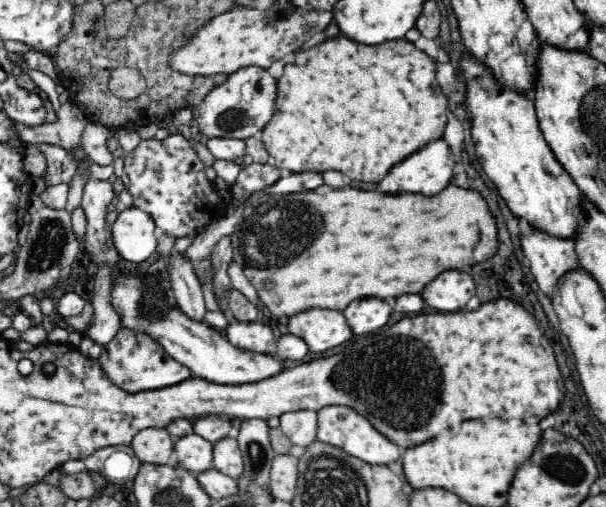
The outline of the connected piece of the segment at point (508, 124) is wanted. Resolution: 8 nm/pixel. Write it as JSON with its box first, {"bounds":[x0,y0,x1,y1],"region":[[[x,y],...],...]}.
{"bounds":[460,51,583,240],"region":[[[466,51],[460,64],[460,77],[465,79],[466,82],[466,101],[467,103],[467,114],[471,117],[471,136],[473,144],[475,145],[475,153],[477,153],[478,161],[481,163],[481,168],[485,171],[485,174],[495,183],[496,190],[503,196],[503,200],[507,202],[507,206],[511,209],[513,214],[518,217],[525,218],[527,222],[536,228],[537,230],[544,230],[547,234],[554,236],[555,238],[562,238],[563,240],[574,240],[577,236],[577,228],[583,224],[583,205],[581,205],[582,192],[579,187],[575,184],[575,181],[571,178],[571,175],[561,166],[561,163],[555,158],[554,152],[550,149],[549,144],[543,136],[542,130],[539,126],[538,117],[536,116],[536,108],[534,101],[530,99],[530,96],[523,94],[522,92],[515,92],[509,90],[506,86],[503,86],[493,75],[490,69],[487,69],[483,63],[479,63],[476,58],[470,56],[466,58]]]}

